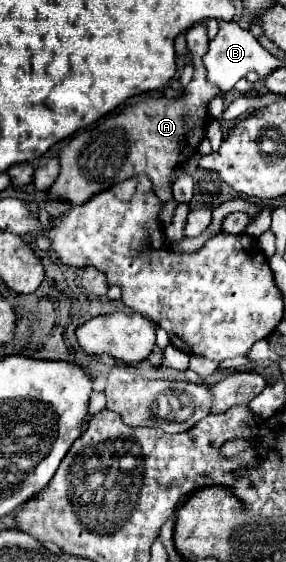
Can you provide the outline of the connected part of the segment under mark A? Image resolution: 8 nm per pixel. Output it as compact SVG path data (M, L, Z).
M202 22L186 30L186 44L194 62L194 76L184 92L178 98L158 98L152 102L152 106L148 100L136 106L126 106L122 112L106 114L86 130L72 136L60 150L62 170L50 188L52 198L66 198L72 204L80 204L86 202L92 194L114 186L116 182L136 174L148 174L156 196L162 202L172 200L170 174L198 152L196 148L206 136L210 100L216 96L224 98L224 92L218 86L212 86L206 78L206 66L202 58L208 52L208 36Z

